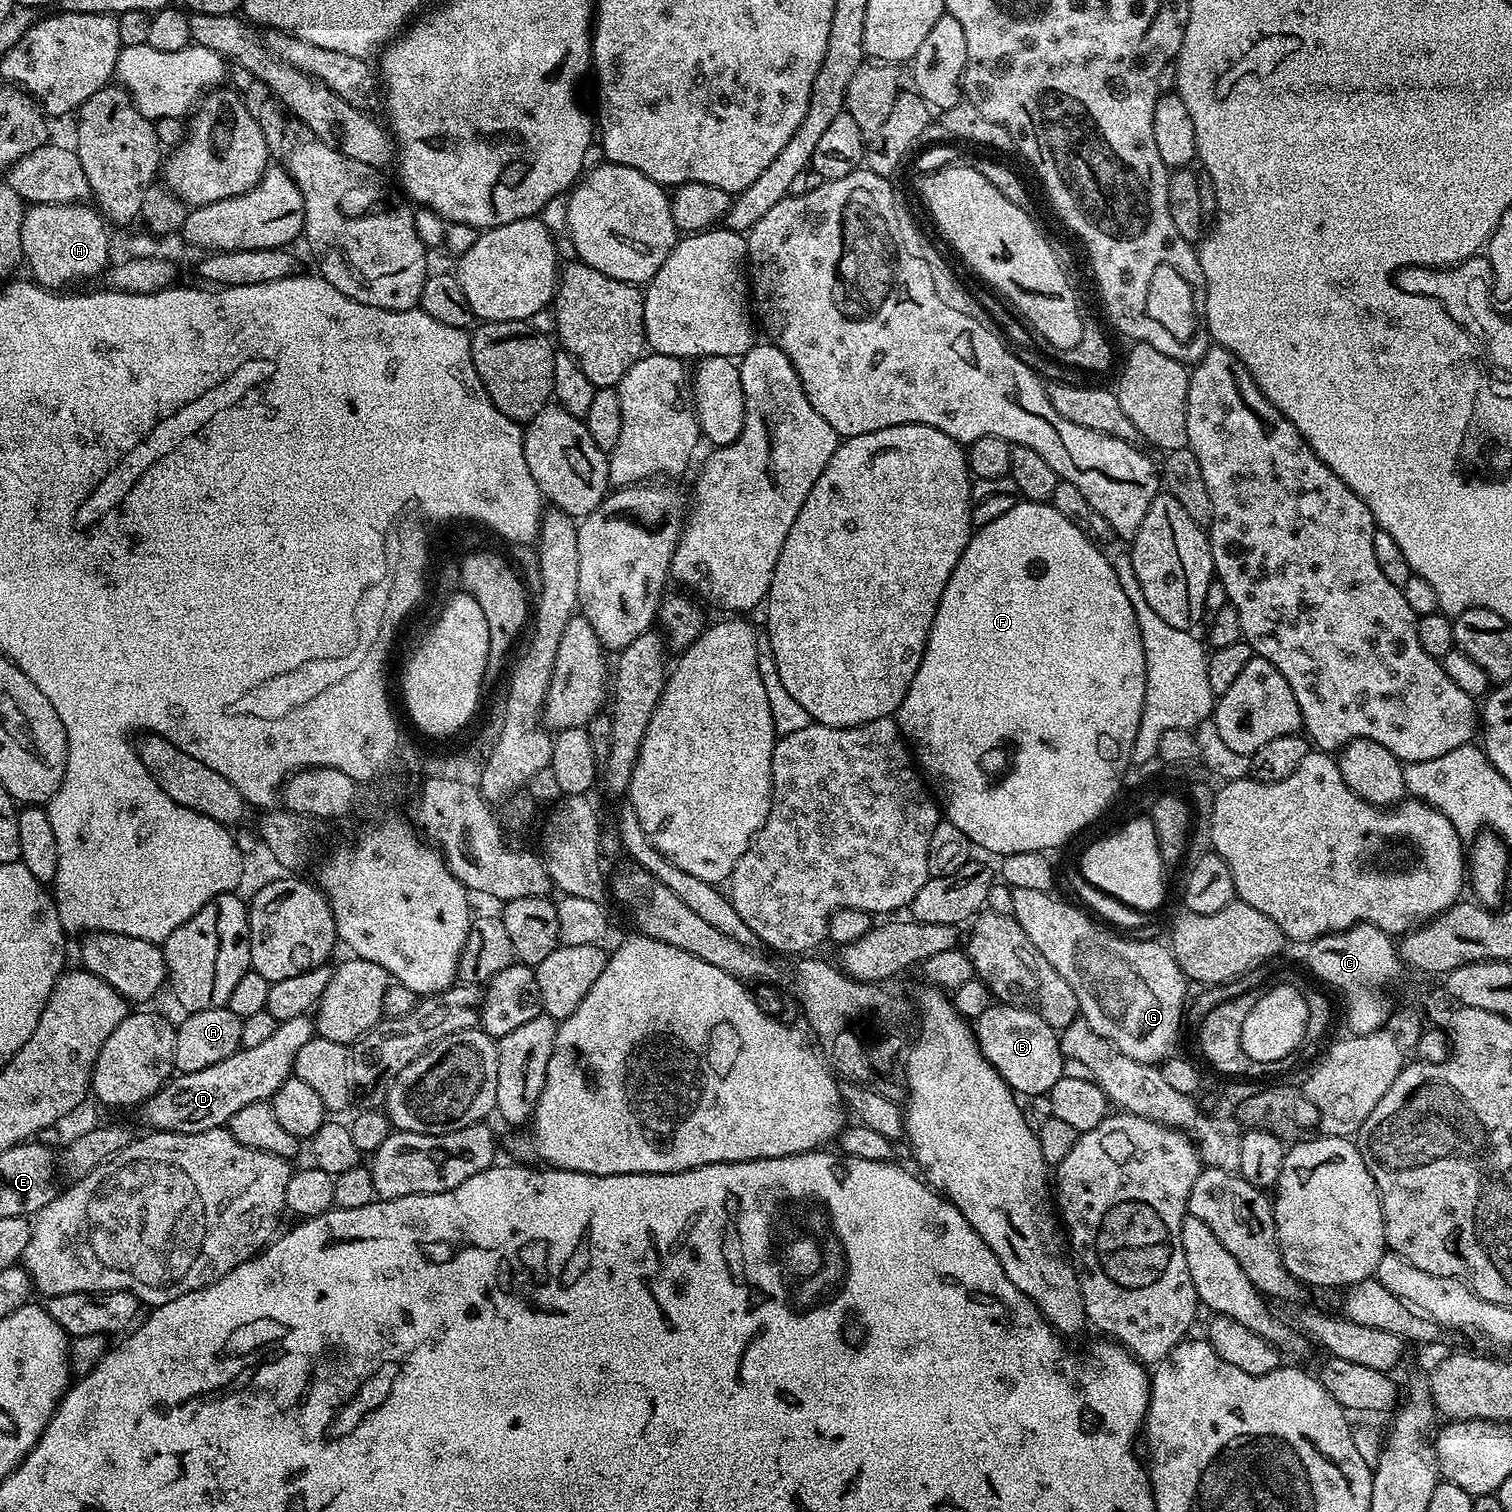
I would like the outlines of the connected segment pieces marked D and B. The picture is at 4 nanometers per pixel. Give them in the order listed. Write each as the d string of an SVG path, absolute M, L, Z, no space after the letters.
M305 1014L298 1018L279 1021L270 1034L267 1042L259 1046L241 1048L239 1052L230 1054L230 1058L222 1058L222 1062L214 1062L214 1066L206 1066L206 1070L182 1072L173 1075L164 1087L142 1105L144 1120L149 1129L157 1132L205 1132L211 1128L225 1127L242 1110L242 1106L250 1106L250 1102L271 1101L272 1095L292 1075L294 1058L298 1058L298 1050L306 1046L314 1035L314 1020Z
M994 1002L974 1021L974 1031L984 1057L991 1062L994 1070L998 1070L1012 1091L1021 1097L1043 1097L1054 1082L1065 1075L1066 1059L1060 1048L1057 1029L1048 1025L1036 1012Z

